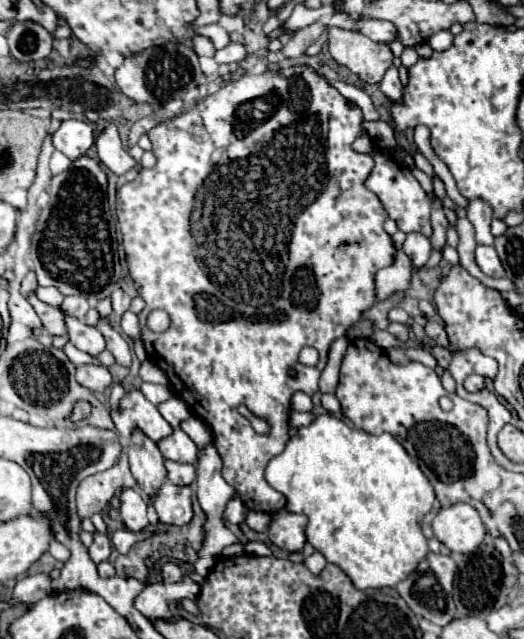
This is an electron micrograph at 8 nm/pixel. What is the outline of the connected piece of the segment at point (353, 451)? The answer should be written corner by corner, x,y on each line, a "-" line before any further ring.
330,413
316,415
316,419
308,427
300,427
298,429
298,437
290,437
286,449
268,463
268,467
266,467
266,481
276,491
280,491
286,497
286,501
288,501
286,503
286,511
290,511
290,513
304,513
308,517
308,527
306,527
308,543
312,543
314,549
320,551
326,557
328,563
338,565
354,581
356,589
394,587
398,581
404,581
408,577
408,573
414,571
414,565
418,565
418,561
422,561
422,557
426,557
426,553
428,553
428,541
426,541
426,537
420,531
420,521
432,509
432,505
436,501
434,499
434,489
432,489
430,481
424,477
424,473
418,467
418,462
415,459
410,459
410,455
406,453
406,449
390,433
370,435
370,433
366,433
362,429
356,429
354,425
350,425
350,423
334,417

